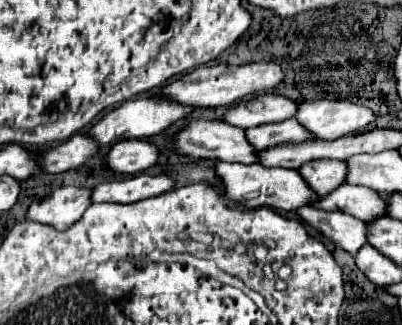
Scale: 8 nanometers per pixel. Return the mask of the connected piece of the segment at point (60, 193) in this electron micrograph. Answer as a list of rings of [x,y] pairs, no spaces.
[[[57,188],[51,198],[33,202],[27,210],[27,218],[49,224],[57,230],[65,230],[81,220],[83,212],[91,206],[91,192],[93,188]]]

